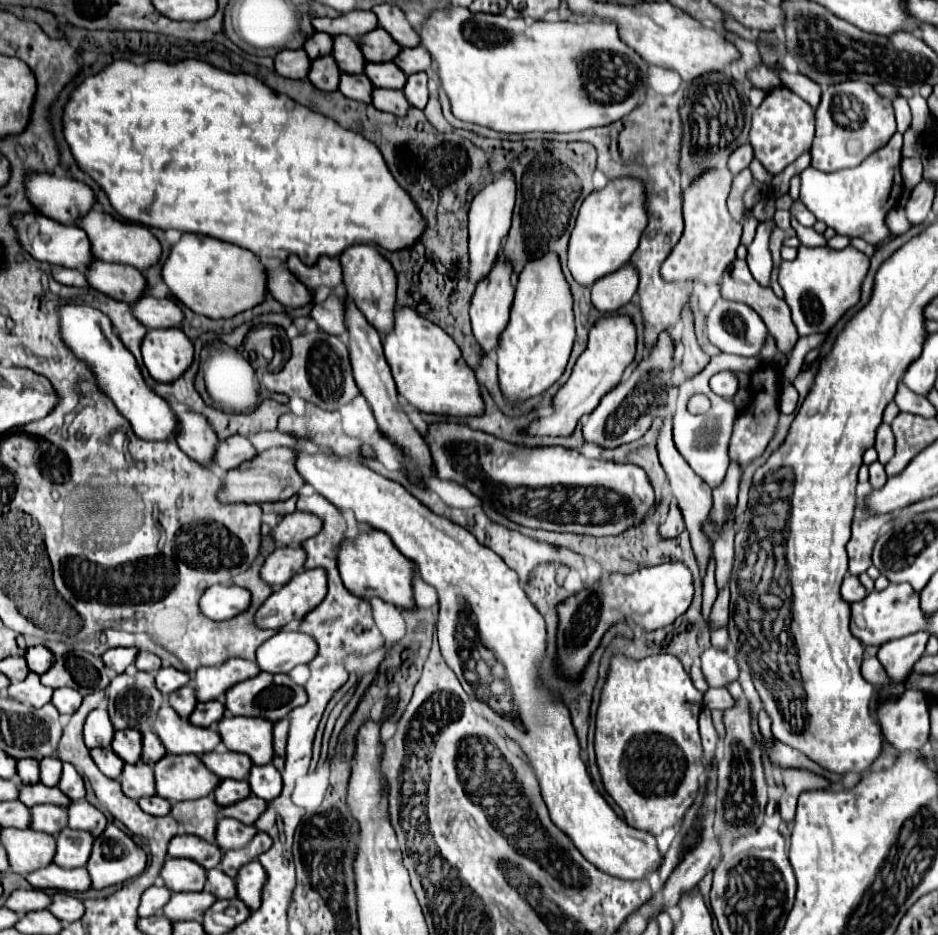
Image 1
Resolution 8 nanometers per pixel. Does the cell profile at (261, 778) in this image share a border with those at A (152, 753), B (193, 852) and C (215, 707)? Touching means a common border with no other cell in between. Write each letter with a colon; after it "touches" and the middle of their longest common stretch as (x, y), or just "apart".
A: apart
B: apart
C: apart

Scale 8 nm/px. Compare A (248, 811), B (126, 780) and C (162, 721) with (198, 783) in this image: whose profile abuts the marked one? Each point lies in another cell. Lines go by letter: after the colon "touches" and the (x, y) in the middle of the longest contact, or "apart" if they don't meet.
A: apart
B: touches (154, 780)
C: touches (183, 754)

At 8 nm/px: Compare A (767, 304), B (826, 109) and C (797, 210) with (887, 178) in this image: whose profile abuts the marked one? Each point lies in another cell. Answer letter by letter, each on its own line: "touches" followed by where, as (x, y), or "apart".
A: apart
B: touches (849, 167)
C: touches (808, 209)

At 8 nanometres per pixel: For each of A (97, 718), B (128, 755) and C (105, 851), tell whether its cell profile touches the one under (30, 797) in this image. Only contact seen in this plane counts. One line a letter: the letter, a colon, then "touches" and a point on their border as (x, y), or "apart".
A: apart
B: apart
C: apart

